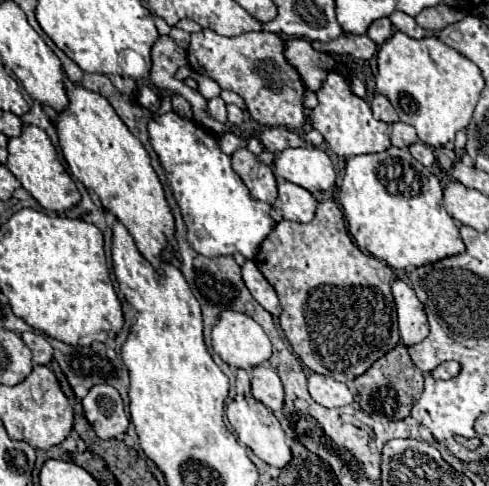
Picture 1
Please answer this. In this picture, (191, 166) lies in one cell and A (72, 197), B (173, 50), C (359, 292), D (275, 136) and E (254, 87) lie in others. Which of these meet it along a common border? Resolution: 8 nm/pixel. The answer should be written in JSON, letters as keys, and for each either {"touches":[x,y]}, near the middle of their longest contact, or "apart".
{"A":"apart","B":{"touches":[204,126]},"C":{"touches":[262,240]},"D":"apart","E":"apart"}

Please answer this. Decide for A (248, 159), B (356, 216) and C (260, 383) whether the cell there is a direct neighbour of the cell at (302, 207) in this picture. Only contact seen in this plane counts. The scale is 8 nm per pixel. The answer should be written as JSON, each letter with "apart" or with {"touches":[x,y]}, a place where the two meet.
{"A":{"touches":[277,191]},"B":"apart","C":"apart"}

